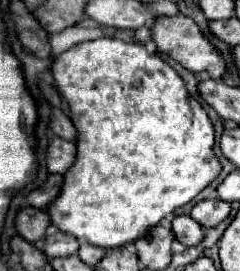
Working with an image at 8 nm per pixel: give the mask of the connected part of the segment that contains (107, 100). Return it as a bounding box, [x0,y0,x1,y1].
[47,37,221,249]

